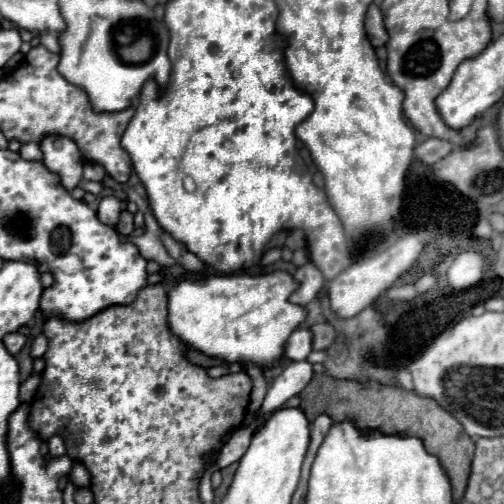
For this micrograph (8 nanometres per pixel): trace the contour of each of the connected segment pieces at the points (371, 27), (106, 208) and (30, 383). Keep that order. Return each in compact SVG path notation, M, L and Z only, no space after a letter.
M370 4L368 12L366 12L364 28L366 28L366 36L372 42L372 46L384 46L388 42L388 34L386 34L384 22L382 22L382 14L380 14L380 8L376 4Z
M106 196L102 198L100 206L98 206L98 220L102 224L108 224L108 226L114 226L118 222L118 216L122 212L122 204L116 196Z
M30 374L24 382L22 382L22 386L20 386L20 400L22 402L32 402L32 398L34 398L34 392L36 392L36 388L38 388L38 384L40 384L40 374Z

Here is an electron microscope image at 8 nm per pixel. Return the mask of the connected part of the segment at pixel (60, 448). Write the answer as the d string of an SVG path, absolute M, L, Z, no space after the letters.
M56 434L48 440L48 450L50 450L50 456L62 456L66 454L66 446L64 446L64 440Z

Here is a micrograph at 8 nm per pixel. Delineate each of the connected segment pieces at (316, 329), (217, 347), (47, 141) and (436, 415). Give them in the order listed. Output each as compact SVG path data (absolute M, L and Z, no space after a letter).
M326 322L312 324L308 330L312 332L312 350L324 350L336 338L334 328L330 324L326 324Z
M288 272L262 276L208 276L206 280L180 280L168 294L168 322L180 340L188 346L232 362L252 362L256 366L274 366L292 330L304 322L306 310L288 302L296 282Z
M44 136L40 142L40 150L44 154L42 162L48 170L56 172L62 178L64 188L74 190L82 180L84 158L80 148L72 138L66 136Z
M314 374L308 386L300 392L300 410L306 414L310 424L320 414L326 414L332 418L332 422L350 420L360 430L378 430L382 434L420 438L424 442L424 448L440 460L452 484L454 502L460 502L460 496L464 496L474 442L464 434L460 424L456 424L456 418L444 412L434 400L416 396L416 392L382 386L376 382L356 384L350 380L332 380L326 374Z

